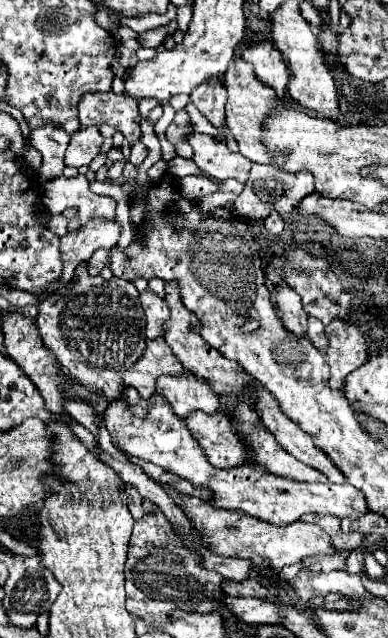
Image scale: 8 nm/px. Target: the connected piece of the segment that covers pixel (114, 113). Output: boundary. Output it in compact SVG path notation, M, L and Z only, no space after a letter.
M106 92L106 94L84 94L78 104L80 122L86 126L108 124L124 134L130 146L142 138L138 102L132 98Z

